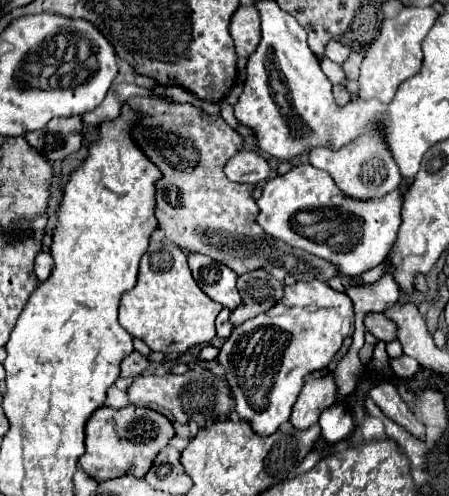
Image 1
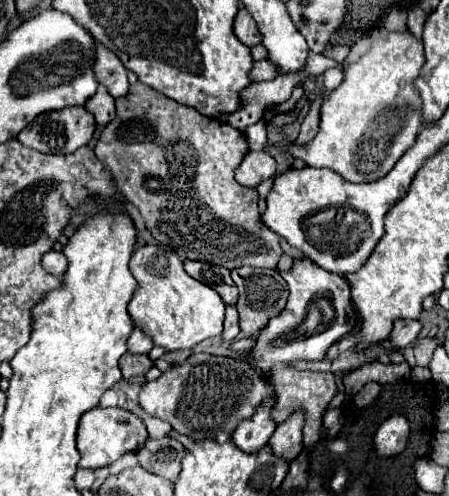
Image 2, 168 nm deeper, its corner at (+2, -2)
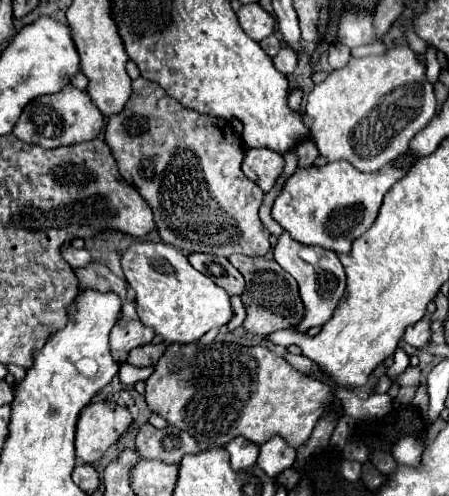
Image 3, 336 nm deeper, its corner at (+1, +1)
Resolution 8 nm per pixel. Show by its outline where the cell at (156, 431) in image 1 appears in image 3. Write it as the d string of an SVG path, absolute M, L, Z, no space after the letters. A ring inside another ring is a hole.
M113 401L89 403L77 421L75 449L83 463L95 463L129 429L133 415Z

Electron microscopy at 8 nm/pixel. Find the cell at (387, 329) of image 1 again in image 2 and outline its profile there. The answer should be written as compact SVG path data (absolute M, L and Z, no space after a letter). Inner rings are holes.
M398 320L394 324L394 334L390 336L390 340L396 348L406 348L416 342L420 330L422 330L422 324L418 320Z

